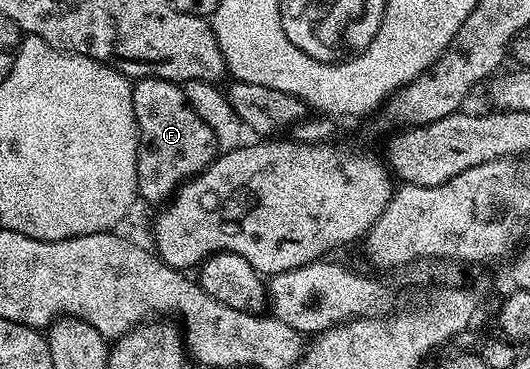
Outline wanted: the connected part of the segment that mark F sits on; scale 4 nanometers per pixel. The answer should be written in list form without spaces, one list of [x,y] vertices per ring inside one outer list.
[[[143,77],[133,82],[132,103],[138,124],[138,195],[144,202],[165,202],[174,196],[175,189],[198,173],[203,173],[216,156],[212,128],[196,115],[189,105],[181,84],[155,77]]]

